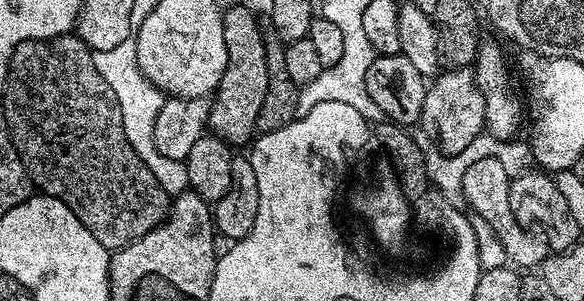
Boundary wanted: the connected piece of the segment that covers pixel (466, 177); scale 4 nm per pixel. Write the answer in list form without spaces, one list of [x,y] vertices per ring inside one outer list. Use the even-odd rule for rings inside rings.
[[[490,156],[476,161],[471,168],[467,169],[467,172],[463,174],[460,193],[469,201],[470,208],[482,218],[480,221],[491,227],[497,241],[503,244],[510,263],[518,262],[518,264],[513,263],[518,267],[529,266],[533,261],[533,265],[534,263],[540,264],[545,259],[547,247],[544,241],[538,240],[536,237],[529,238],[530,231],[515,220],[509,199],[510,181],[511,173],[508,165],[500,157]]]

